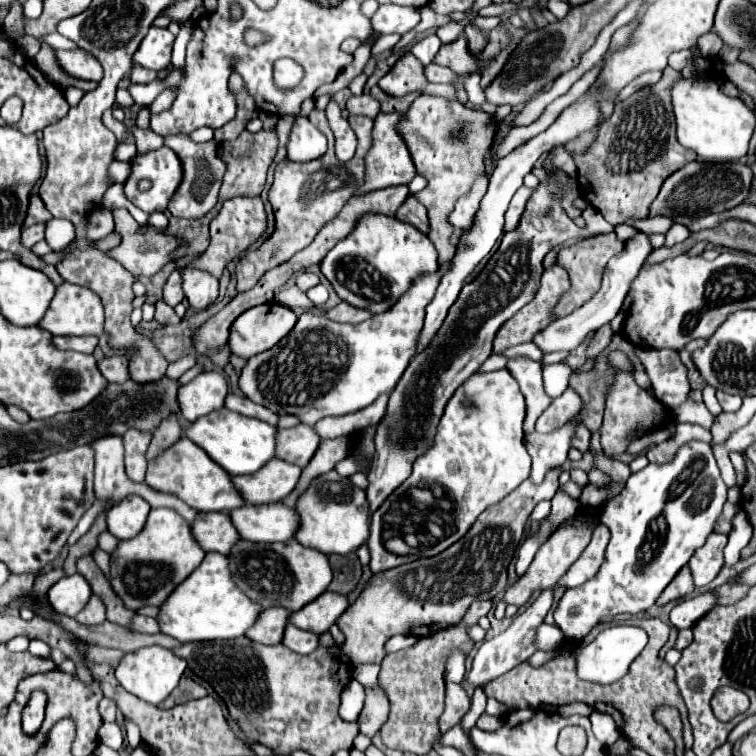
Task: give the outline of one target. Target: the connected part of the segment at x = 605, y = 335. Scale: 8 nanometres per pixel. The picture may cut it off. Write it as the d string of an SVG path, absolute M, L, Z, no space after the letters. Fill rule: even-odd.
M610 324L602 326L602 328L594 334L594 338L590 340L590 346L588 346L588 350L586 350L586 356L592 358L592 356L600 354L600 352L602 352L610 342L612 342L612 336L614 336L614 332L612 332Z

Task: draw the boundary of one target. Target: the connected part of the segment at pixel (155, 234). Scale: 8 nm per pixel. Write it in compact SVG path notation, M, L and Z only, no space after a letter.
M126 208L112 210L116 232L122 234L120 246L108 250L108 254L128 268L134 276L152 276L170 260L170 252L178 246L178 240L164 236L156 228L148 228L144 236L138 234L136 220Z

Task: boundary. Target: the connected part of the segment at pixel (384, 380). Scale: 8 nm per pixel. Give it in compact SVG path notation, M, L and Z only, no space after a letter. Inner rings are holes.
M444 264L434 276L422 276L422 280L416 280L410 290L398 300L398 304L394 304L394 308L384 314L372 316L370 320L364 320L360 324L340 324L328 320L322 314L302 314L292 332L284 336L282 342L262 354L252 356L246 362L240 374L240 390L252 402L262 404L276 414L292 414L300 418L300 422L310 426L314 426L324 416L342 416L370 406L378 396L394 390L410 358L416 354L418 336L424 324L424 308L434 298L434 290L448 268L450 264Z

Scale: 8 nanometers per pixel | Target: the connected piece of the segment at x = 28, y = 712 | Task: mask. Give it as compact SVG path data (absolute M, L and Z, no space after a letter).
M34 690L26 708L24 708L24 714L22 714L22 728L26 734L36 734L42 720L44 720L44 708L46 708L46 702L48 702L48 696L44 690Z

